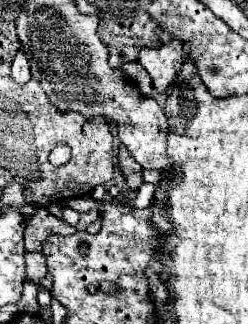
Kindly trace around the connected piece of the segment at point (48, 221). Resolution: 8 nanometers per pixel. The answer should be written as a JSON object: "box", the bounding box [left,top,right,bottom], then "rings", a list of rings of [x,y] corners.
{"box":[24,207,76,251],"rings":[[[40,207],[36,211],[36,215],[28,221],[28,227],[24,231],[24,249],[26,251],[40,251],[42,243],[50,235],[72,235],[72,233],[76,233],[76,229],[72,225],[50,215],[48,209]]]}

